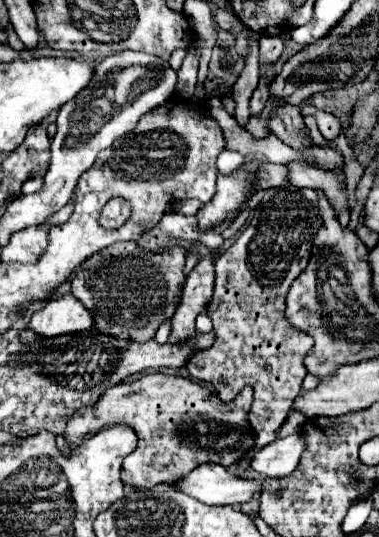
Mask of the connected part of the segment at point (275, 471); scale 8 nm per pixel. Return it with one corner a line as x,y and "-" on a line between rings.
293,433
285,439
275,439
273,443
259,449
251,461
251,467
265,477
281,479
295,471
305,451
307,451
305,435

